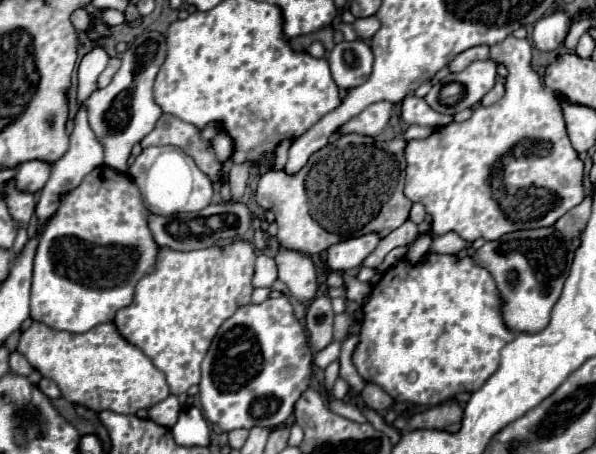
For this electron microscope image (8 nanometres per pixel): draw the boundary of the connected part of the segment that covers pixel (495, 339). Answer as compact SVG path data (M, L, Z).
M431 251L421 263L409 263L401 257L383 273L381 281L373 285L367 303L363 305L353 365L367 383L379 385L395 401L435 407L457 393L475 393L497 371L501 347L517 335L505 325L501 307L503 297L493 277L469 255L457 257Z

